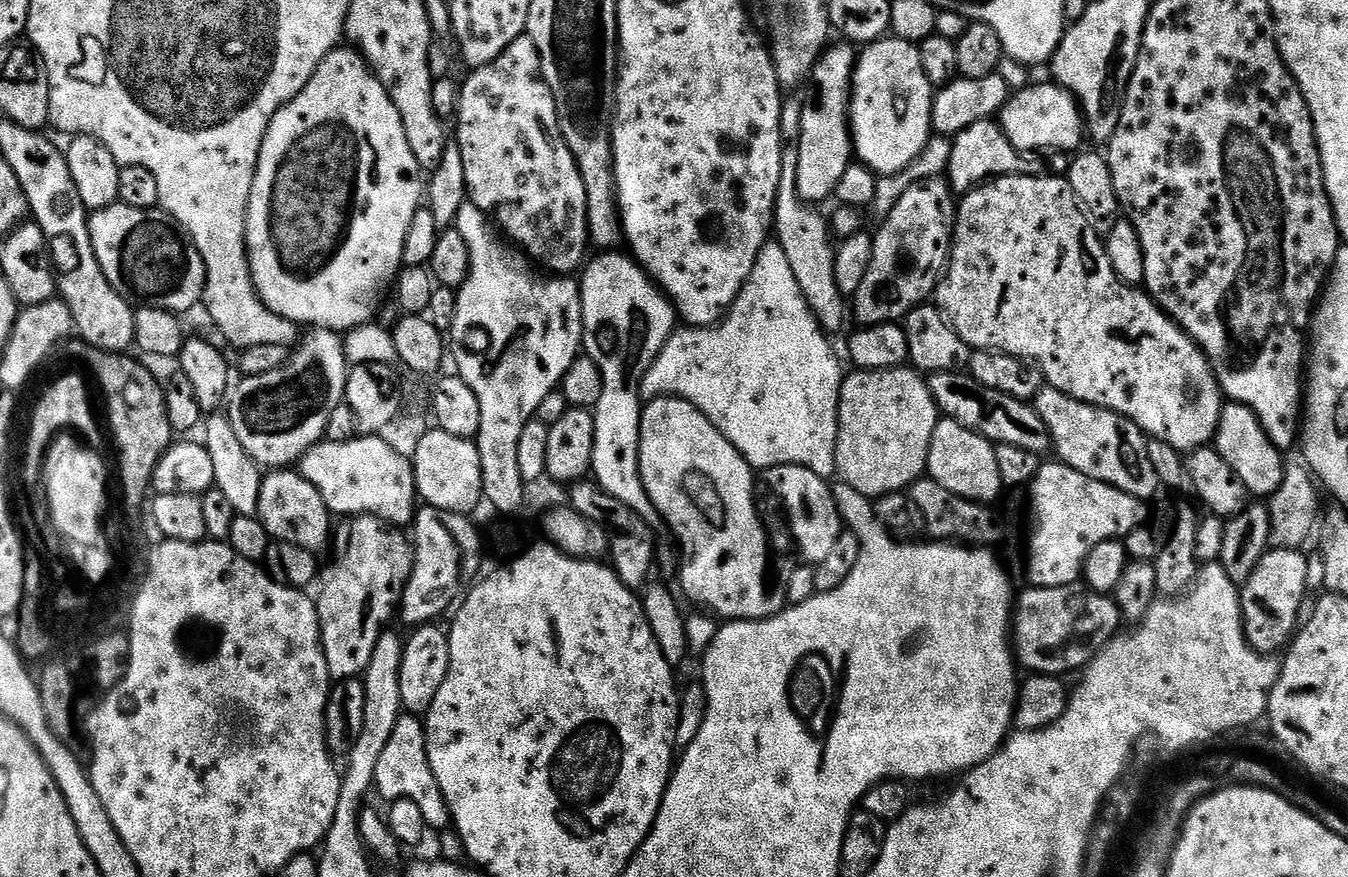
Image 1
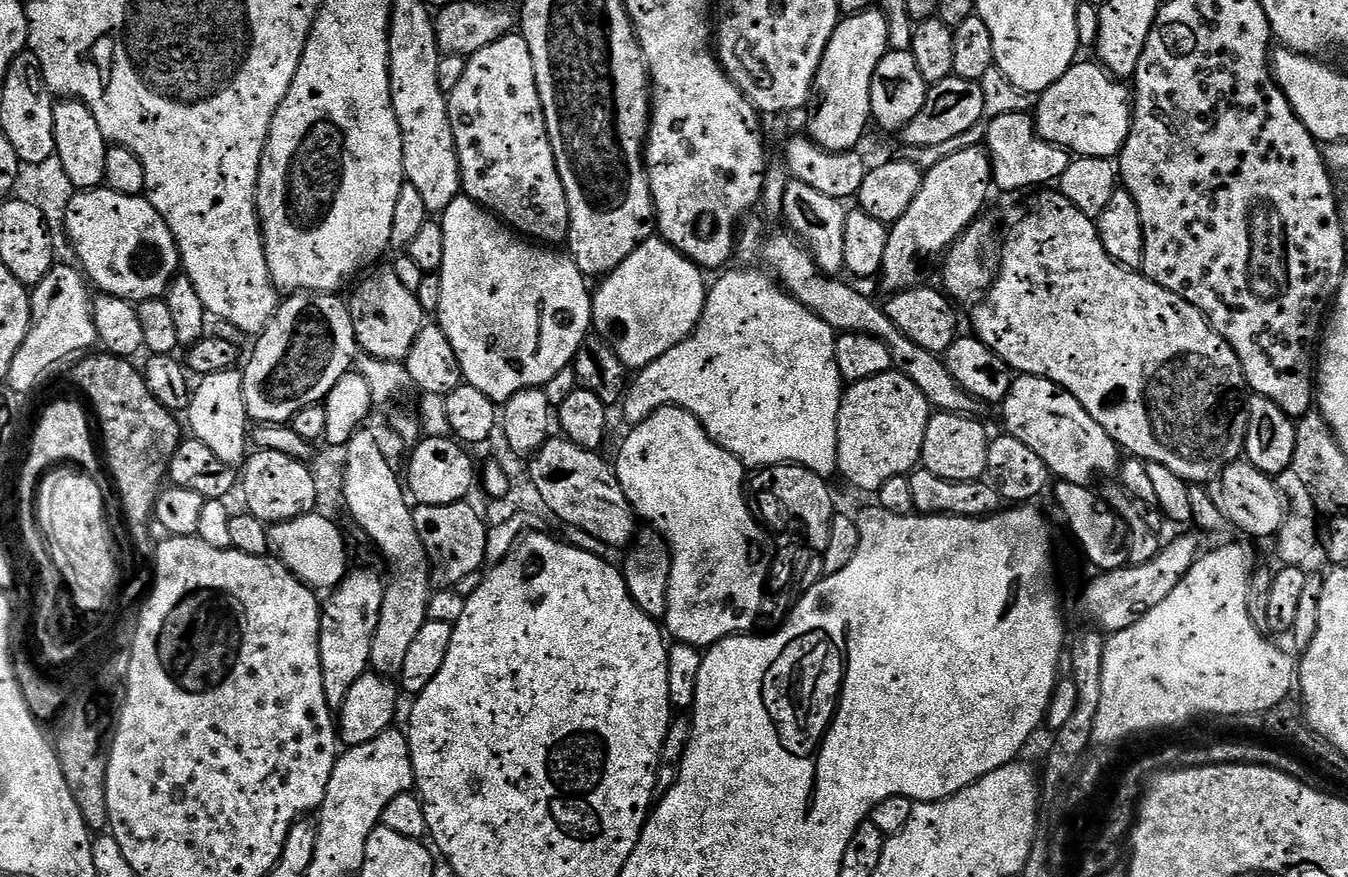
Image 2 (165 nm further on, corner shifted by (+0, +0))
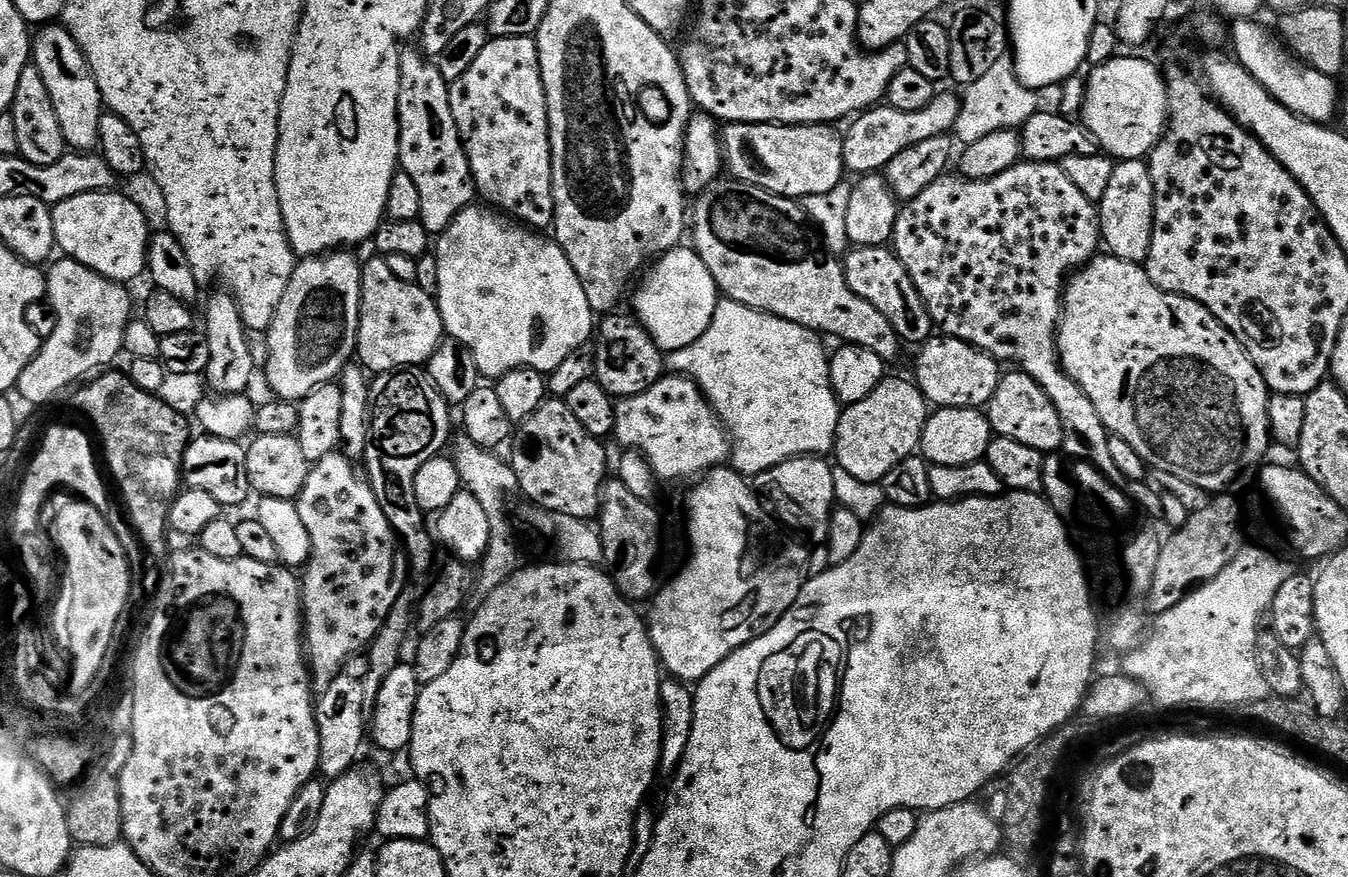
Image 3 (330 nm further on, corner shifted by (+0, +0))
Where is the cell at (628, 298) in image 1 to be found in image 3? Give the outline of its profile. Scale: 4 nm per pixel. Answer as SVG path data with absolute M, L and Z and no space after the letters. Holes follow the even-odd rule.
M677 246L659 257L647 272L648 277L641 282L631 308L641 326L666 354L698 342L706 334L716 304L722 299L710 270L706 270L706 262L702 262L695 248Z

